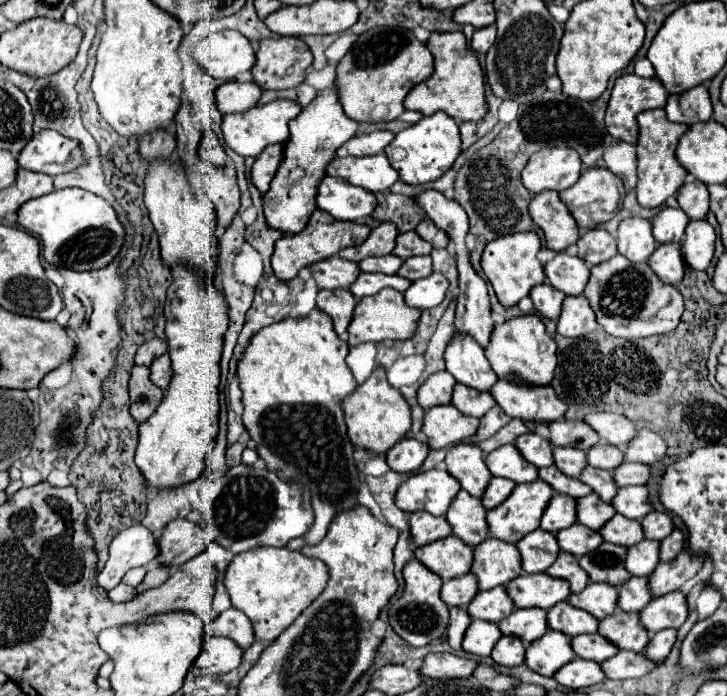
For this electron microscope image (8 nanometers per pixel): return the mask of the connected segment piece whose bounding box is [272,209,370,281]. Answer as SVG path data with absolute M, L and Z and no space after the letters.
M316 209L308 221L308 227L296 235L282 235L276 241L276 249L272 255L272 269L274 275L282 281L288 281L292 277L296 277L296 273L302 267L308 267L310 263L328 259L332 255L336 255L340 249L344 247L352 247L352 245L360 245L366 241L366 237L370 235L370 227L368 225L360 225L360 223L352 223L352 221L338 221L332 219L332 215L328 215L326 211Z

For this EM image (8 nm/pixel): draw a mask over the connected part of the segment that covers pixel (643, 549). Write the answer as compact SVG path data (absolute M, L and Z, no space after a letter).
M644 539L642 543L636 543L636 545L628 547L626 567L628 567L630 575L636 575L636 577L650 575L654 571L654 567L658 565L658 553L660 553L660 543L658 541Z

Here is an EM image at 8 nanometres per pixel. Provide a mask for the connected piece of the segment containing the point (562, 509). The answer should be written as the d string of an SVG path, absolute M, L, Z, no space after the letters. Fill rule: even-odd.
M554 495L542 515L540 527L548 533L558 533L576 523L576 499L568 495Z

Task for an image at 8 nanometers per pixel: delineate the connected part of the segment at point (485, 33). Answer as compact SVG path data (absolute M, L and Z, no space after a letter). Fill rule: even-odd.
M496 25L476 29L474 31L474 37L472 37L472 49L476 53L486 53L492 47L494 39L496 39Z

